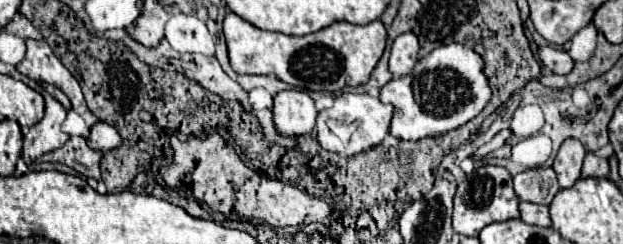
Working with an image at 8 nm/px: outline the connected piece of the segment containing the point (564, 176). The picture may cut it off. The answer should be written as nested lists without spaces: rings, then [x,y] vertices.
[[[568,138],[562,142],[562,146],[554,158],[554,164],[552,164],[554,172],[558,174],[560,188],[570,188],[580,178],[584,156],[586,156],[584,146],[580,142],[576,142],[574,138]]]

